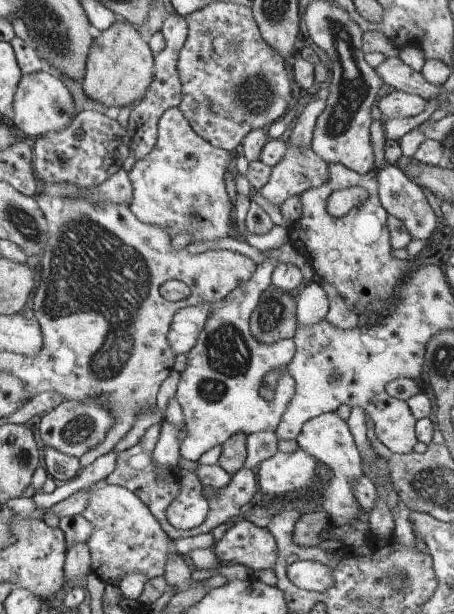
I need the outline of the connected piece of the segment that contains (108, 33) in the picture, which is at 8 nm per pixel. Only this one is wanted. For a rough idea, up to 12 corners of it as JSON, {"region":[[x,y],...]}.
{"region":[[129,22],[92,42],[80,80],[108,108],[145,98],[153,52]]}

